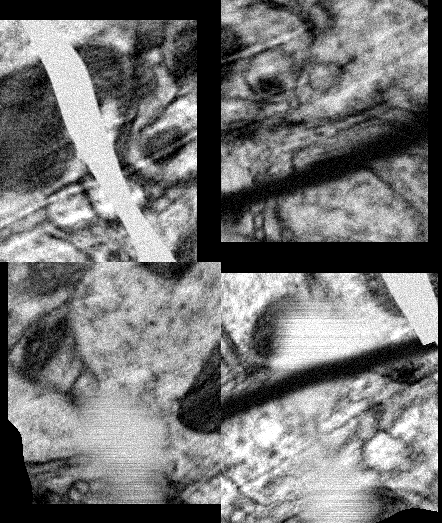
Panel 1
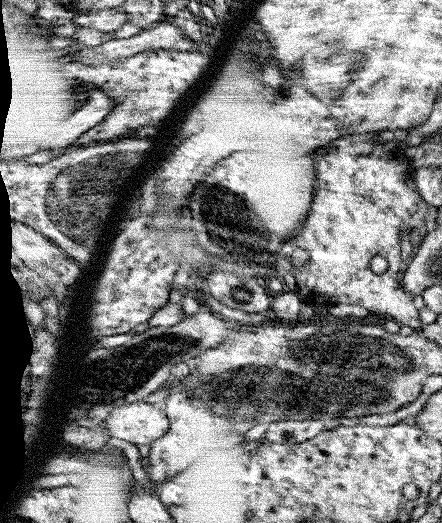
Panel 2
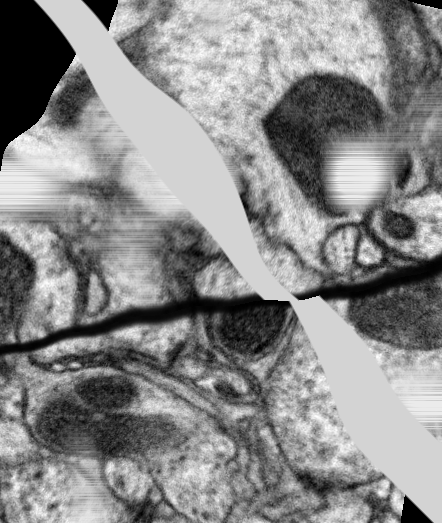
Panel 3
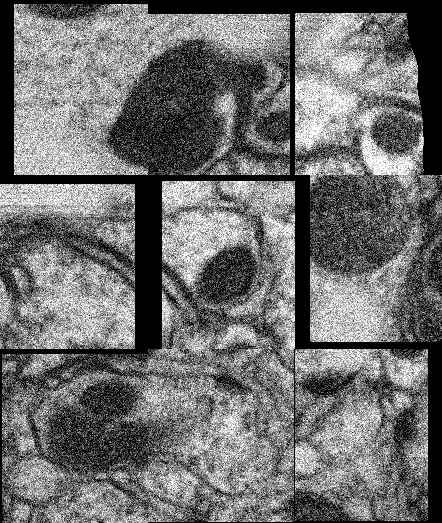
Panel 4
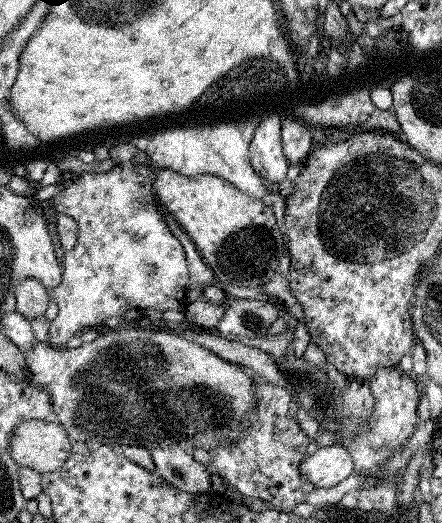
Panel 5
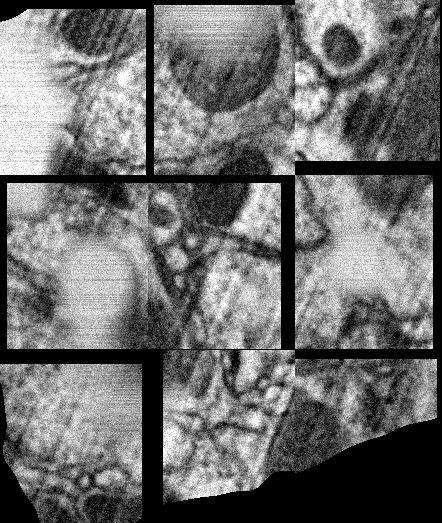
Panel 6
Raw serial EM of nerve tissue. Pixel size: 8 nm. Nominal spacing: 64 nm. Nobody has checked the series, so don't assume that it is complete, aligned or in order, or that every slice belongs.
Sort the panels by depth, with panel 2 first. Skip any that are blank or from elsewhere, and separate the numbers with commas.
2, 6, 5, 3, 4, 1

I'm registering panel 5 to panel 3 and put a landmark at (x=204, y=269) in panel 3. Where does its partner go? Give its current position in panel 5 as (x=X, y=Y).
(x=158, y=178)

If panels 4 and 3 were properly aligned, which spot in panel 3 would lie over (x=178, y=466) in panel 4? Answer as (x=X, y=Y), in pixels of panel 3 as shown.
(x=142, y=466)

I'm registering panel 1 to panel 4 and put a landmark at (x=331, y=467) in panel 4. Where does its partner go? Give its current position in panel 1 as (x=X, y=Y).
(x=409, y=460)

